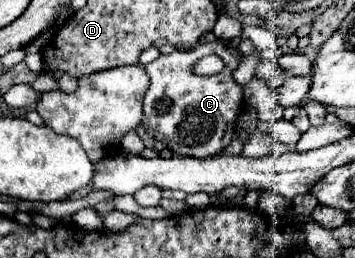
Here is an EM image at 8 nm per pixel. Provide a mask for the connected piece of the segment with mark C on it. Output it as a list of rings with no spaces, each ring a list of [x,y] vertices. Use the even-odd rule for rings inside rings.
[[[213,41],[213,43],[201,43],[197,47],[193,47],[191,51],[173,51],[167,55],[159,55],[155,61],[147,63],[147,75],[151,77],[151,85],[145,93],[143,99],[143,127],[147,131],[149,137],[153,137],[155,141],[163,141],[173,153],[181,155],[181,157],[211,157],[217,155],[219,151],[223,151],[229,143],[231,137],[235,133],[235,121],[241,113],[243,107],[243,89],[233,81],[233,71],[239,65],[239,53],[227,49],[221,41]],[[205,55],[219,55],[225,61],[225,69],[213,77],[197,77],[191,73],[191,65],[205,57]]]

